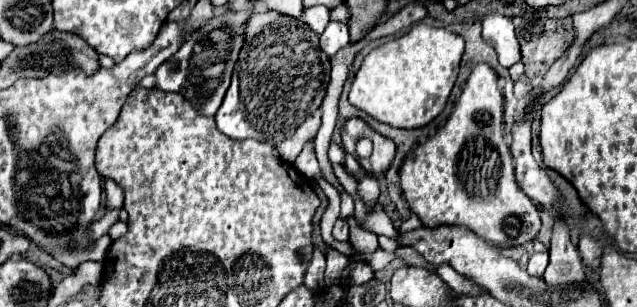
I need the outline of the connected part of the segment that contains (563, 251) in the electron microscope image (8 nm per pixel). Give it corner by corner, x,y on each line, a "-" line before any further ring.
560,218
552,226
550,264
544,272
544,280
548,286
558,286
560,282
586,282
580,254
570,242
570,228

